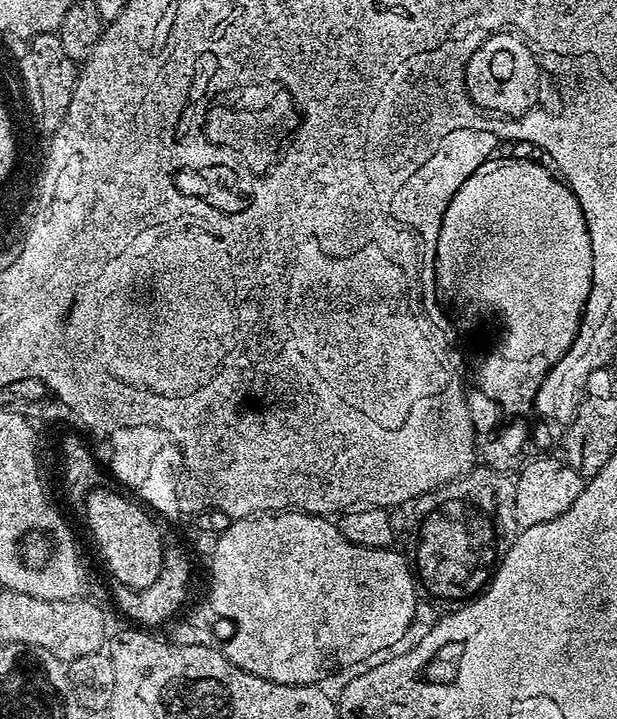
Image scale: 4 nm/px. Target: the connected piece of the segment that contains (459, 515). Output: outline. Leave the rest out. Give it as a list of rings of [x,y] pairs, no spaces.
[[[460,479],[451,480],[449,484],[443,485],[437,492],[428,492],[424,496],[416,497],[414,507],[416,507],[416,564],[414,560],[414,572],[422,585],[423,591],[425,588],[430,595],[437,596],[440,600],[460,600],[456,602],[464,602],[475,597],[495,576],[497,568],[500,567],[504,555],[507,553],[504,548],[504,540],[500,537],[502,520],[496,520],[496,512],[492,512],[492,508],[484,508],[484,504],[480,504],[480,500],[472,500],[472,496],[464,496],[464,492],[460,492]]]

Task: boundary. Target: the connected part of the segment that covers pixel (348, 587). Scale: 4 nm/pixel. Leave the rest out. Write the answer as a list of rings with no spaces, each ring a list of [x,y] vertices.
[[[289,510],[287,512],[277,512],[275,514],[257,514],[247,520],[233,520],[232,524],[225,532],[219,533],[216,537],[216,548],[213,550],[213,554],[210,557],[210,563],[212,563],[212,585],[208,588],[208,595],[206,595],[206,600],[211,604],[212,611],[217,617],[220,616],[224,620],[233,620],[236,623],[236,629],[232,632],[232,637],[228,640],[228,645],[223,645],[222,651],[224,657],[230,661],[234,666],[238,666],[242,670],[246,670],[250,674],[255,676],[261,676],[267,680],[273,680],[279,684],[310,684],[315,685],[317,682],[320,682],[320,679],[323,678],[327,672],[332,672],[336,667],[348,668],[351,664],[360,664],[363,660],[368,660],[371,656],[376,656],[379,652],[387,653],[389,650],[387,648],[392,648],[404,635],[408,632],[408,627],[412,624],[412,619],[416,616],[416,588],[418,592],[418,584],[414,579],[413,569],[410,567],[409,561],[408,564],[403,560],[402,557],[396,553],[396,550],[392,548],[367,548],[366,546],[358,546],[354,542],[350,542],[346,537],[340,533],[339,527],[331,519],[325,518],[323,516],[313,516],[310,512],[297,512],[295,510]]]

